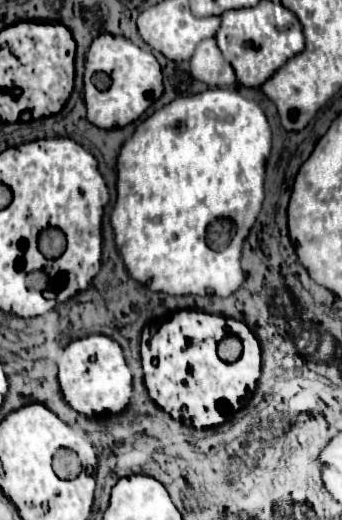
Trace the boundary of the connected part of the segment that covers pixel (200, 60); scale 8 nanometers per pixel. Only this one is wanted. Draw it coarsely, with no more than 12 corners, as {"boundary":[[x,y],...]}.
{"boundary":[[216,39],[198,43],[190,59],[194,79],[210,87],[236,83]]}

